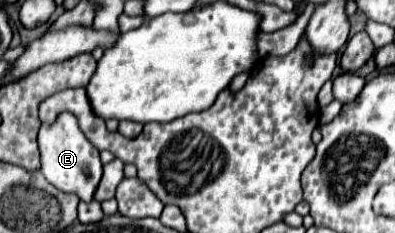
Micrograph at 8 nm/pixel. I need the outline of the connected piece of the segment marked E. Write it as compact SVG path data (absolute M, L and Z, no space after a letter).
M65 112L57 118L55 124L41 124L37 140L41 150L41 174L59 190L77 194L83 202L91 202L103 174L103 164L99 160L99 150L85 138L77 118Z

